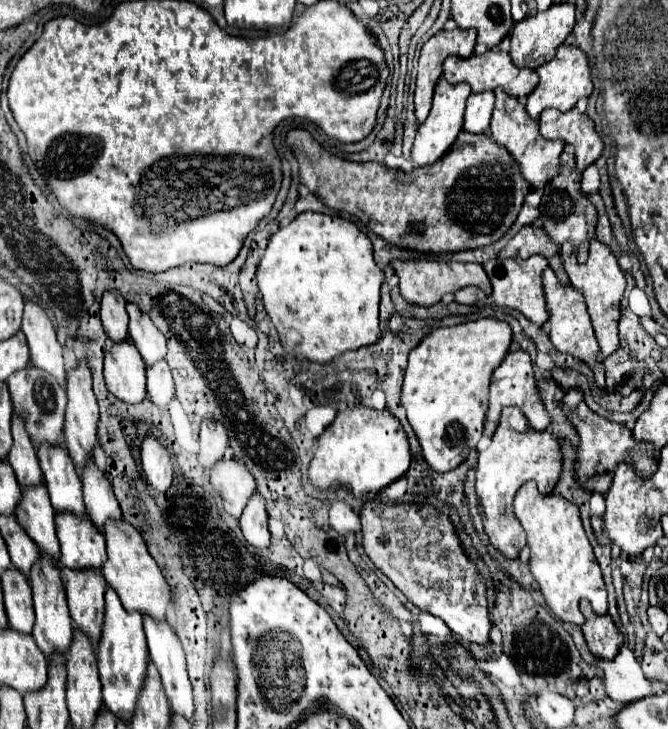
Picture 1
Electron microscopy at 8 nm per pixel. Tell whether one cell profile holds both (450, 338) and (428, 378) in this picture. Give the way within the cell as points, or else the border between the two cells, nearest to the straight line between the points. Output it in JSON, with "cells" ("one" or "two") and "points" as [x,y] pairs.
{"cells":"one","points":[[444,359]]}

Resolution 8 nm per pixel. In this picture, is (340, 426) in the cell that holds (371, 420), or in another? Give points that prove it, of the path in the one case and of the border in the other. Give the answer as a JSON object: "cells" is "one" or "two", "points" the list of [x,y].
{"cells":"one","points":[[355,427]]}

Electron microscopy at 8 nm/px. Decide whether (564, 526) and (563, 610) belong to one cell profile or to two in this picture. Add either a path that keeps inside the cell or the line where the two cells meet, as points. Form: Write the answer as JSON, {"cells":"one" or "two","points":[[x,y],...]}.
{"cells":"one","points":[[562,567],[552,578]]}

